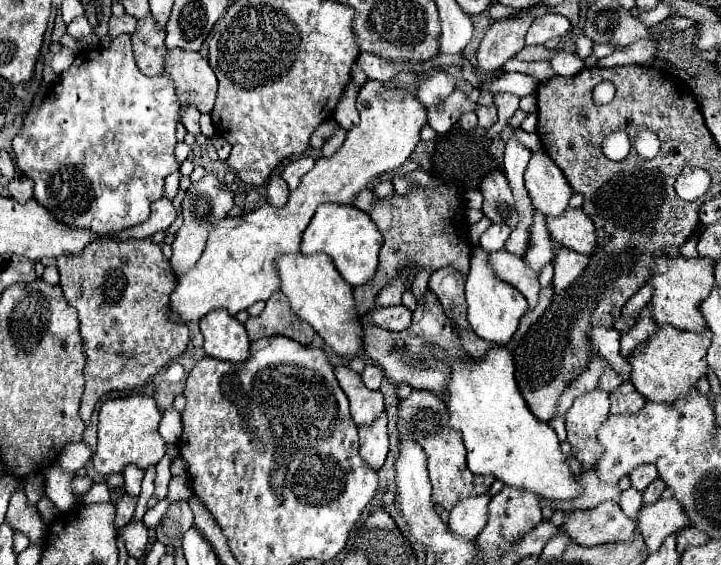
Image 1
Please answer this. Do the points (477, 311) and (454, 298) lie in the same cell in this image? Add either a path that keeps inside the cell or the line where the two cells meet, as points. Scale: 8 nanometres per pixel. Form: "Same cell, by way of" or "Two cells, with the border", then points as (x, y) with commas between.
Two cells, with the border (467, 273), (465, 299), (467, 304), (466, 316), (469, 325), (477, 334), (477, 337), (495, 345)

